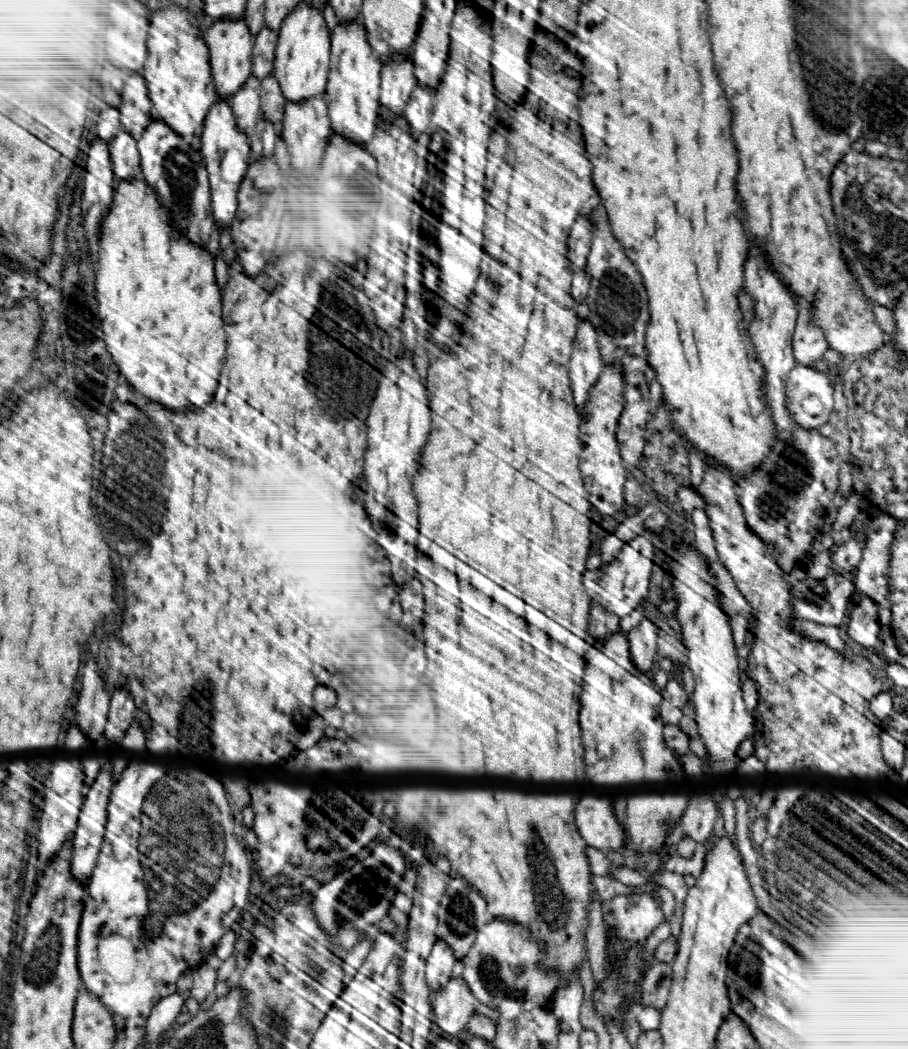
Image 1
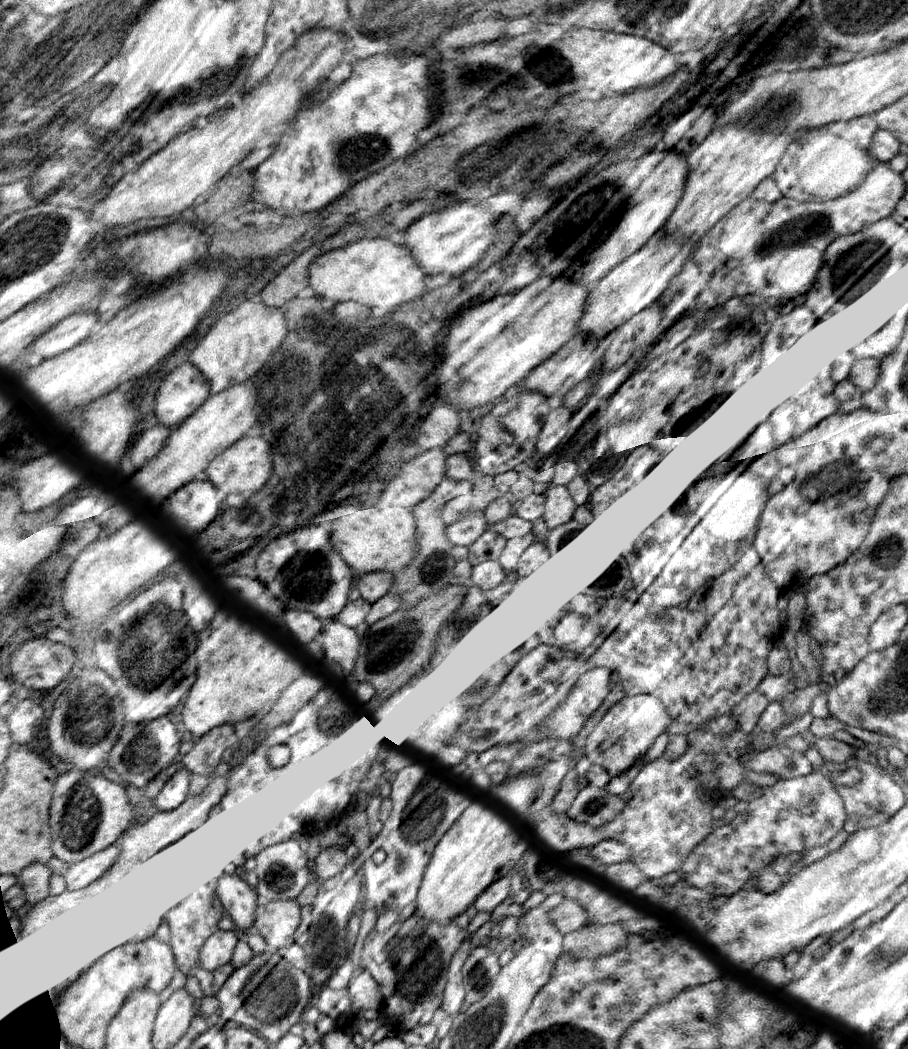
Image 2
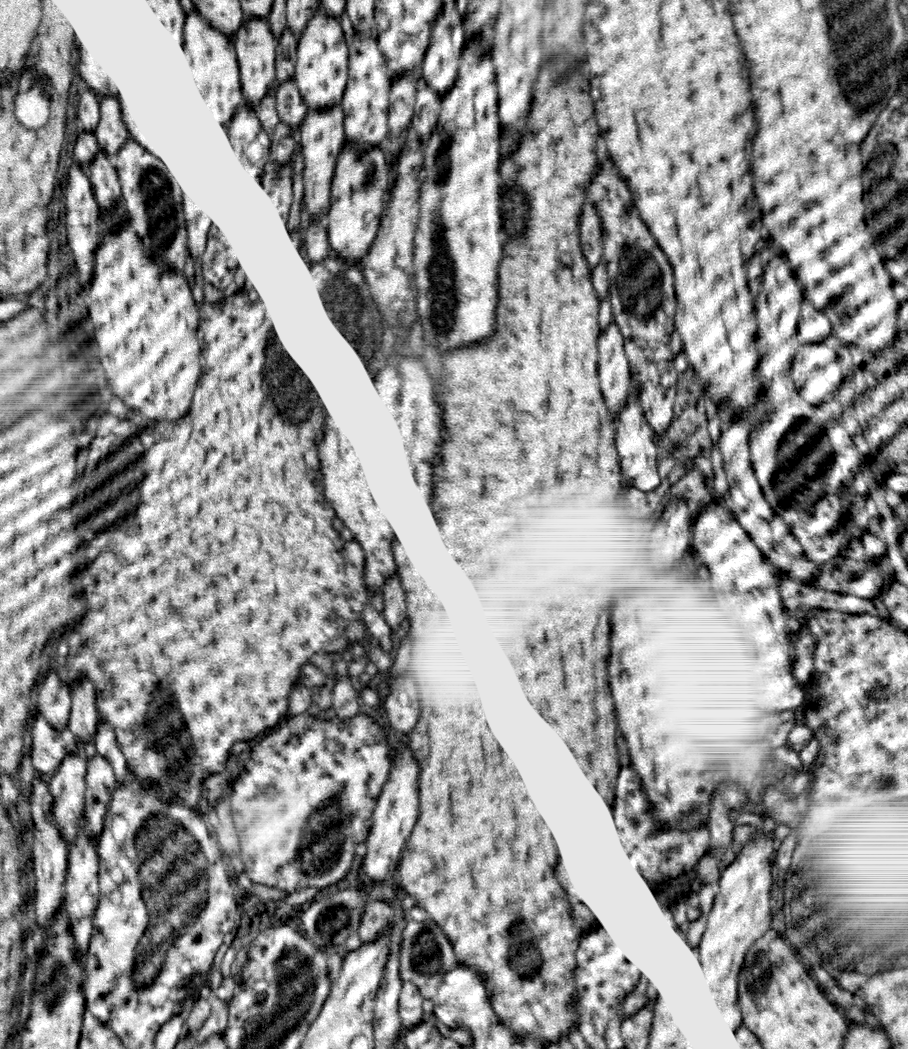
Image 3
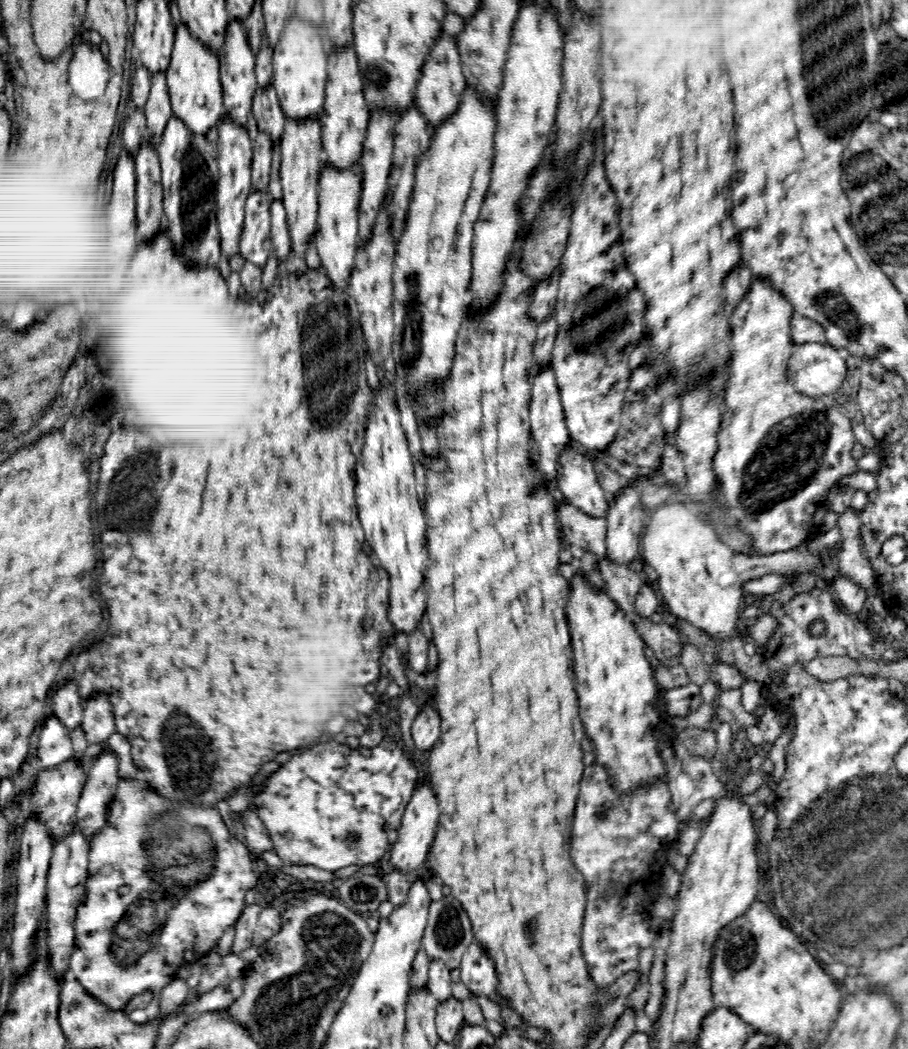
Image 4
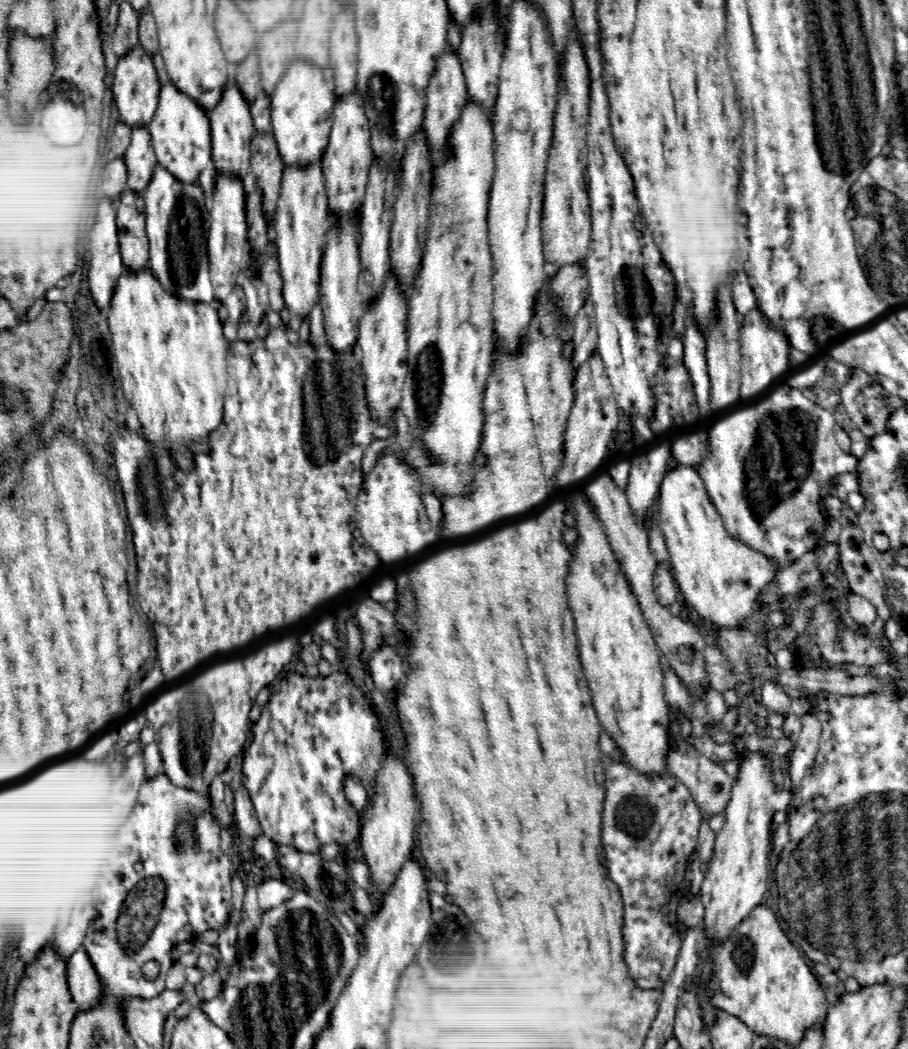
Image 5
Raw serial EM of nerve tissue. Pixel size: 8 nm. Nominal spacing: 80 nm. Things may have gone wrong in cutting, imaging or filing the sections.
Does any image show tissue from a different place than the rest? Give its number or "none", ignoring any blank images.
2

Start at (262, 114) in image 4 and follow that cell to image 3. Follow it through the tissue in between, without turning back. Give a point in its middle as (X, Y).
(291, 106)

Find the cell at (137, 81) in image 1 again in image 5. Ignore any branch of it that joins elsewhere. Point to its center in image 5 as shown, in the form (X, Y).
(141, 158)

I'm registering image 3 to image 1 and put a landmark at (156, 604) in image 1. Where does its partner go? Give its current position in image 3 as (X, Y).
(121, 590)

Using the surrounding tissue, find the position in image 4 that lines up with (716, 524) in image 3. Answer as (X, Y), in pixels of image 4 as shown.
(673, 532)

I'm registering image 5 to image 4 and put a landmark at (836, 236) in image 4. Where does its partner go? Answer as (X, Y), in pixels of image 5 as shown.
(838, 268)

